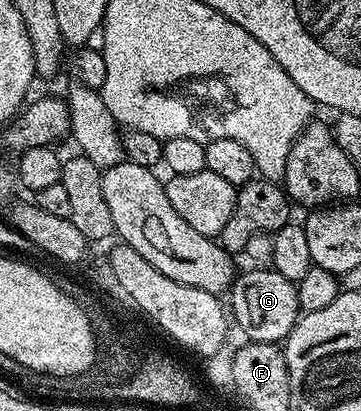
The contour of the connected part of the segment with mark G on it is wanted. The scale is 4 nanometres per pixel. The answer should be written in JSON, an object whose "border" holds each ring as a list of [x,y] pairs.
{"border":[[[273,269],[267,271],[247,271],[236,274],[230,288],[231,307],[229,303],[229,311],[233,316],[233,323],[244,331],[246,338],[253,343],[274,343],[286,340],[287,334],[293,330],[297,320],[301,315],[299,306],[299,293],[296,284],[290,279],[281,277],[281,273],[277,273]]]}

